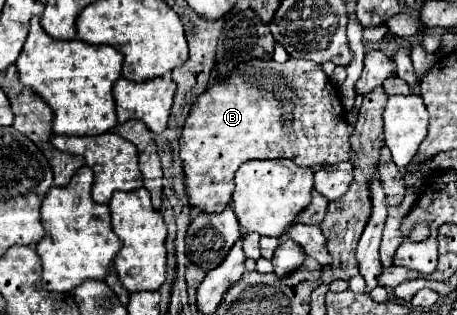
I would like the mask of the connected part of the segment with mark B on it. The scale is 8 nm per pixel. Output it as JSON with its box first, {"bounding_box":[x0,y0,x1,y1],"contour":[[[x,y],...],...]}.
{"bounding_box":[180,56,352,212],"contour":[[[290,56],[284,64],[262,58],[236,64],[228,76],[216,80],[198,96],[186,118],[180,136],[180,158],[186,172],[186,190],[190,204],[202,212],[222,212],[234,192],[234,172],[246,160],[254,158],[290,158],[298,166],[314,168],[324,162],[338,164],[348,160],[352,126],[344,122],[344,106],[338,106],[338,94],[320,64]]]}

